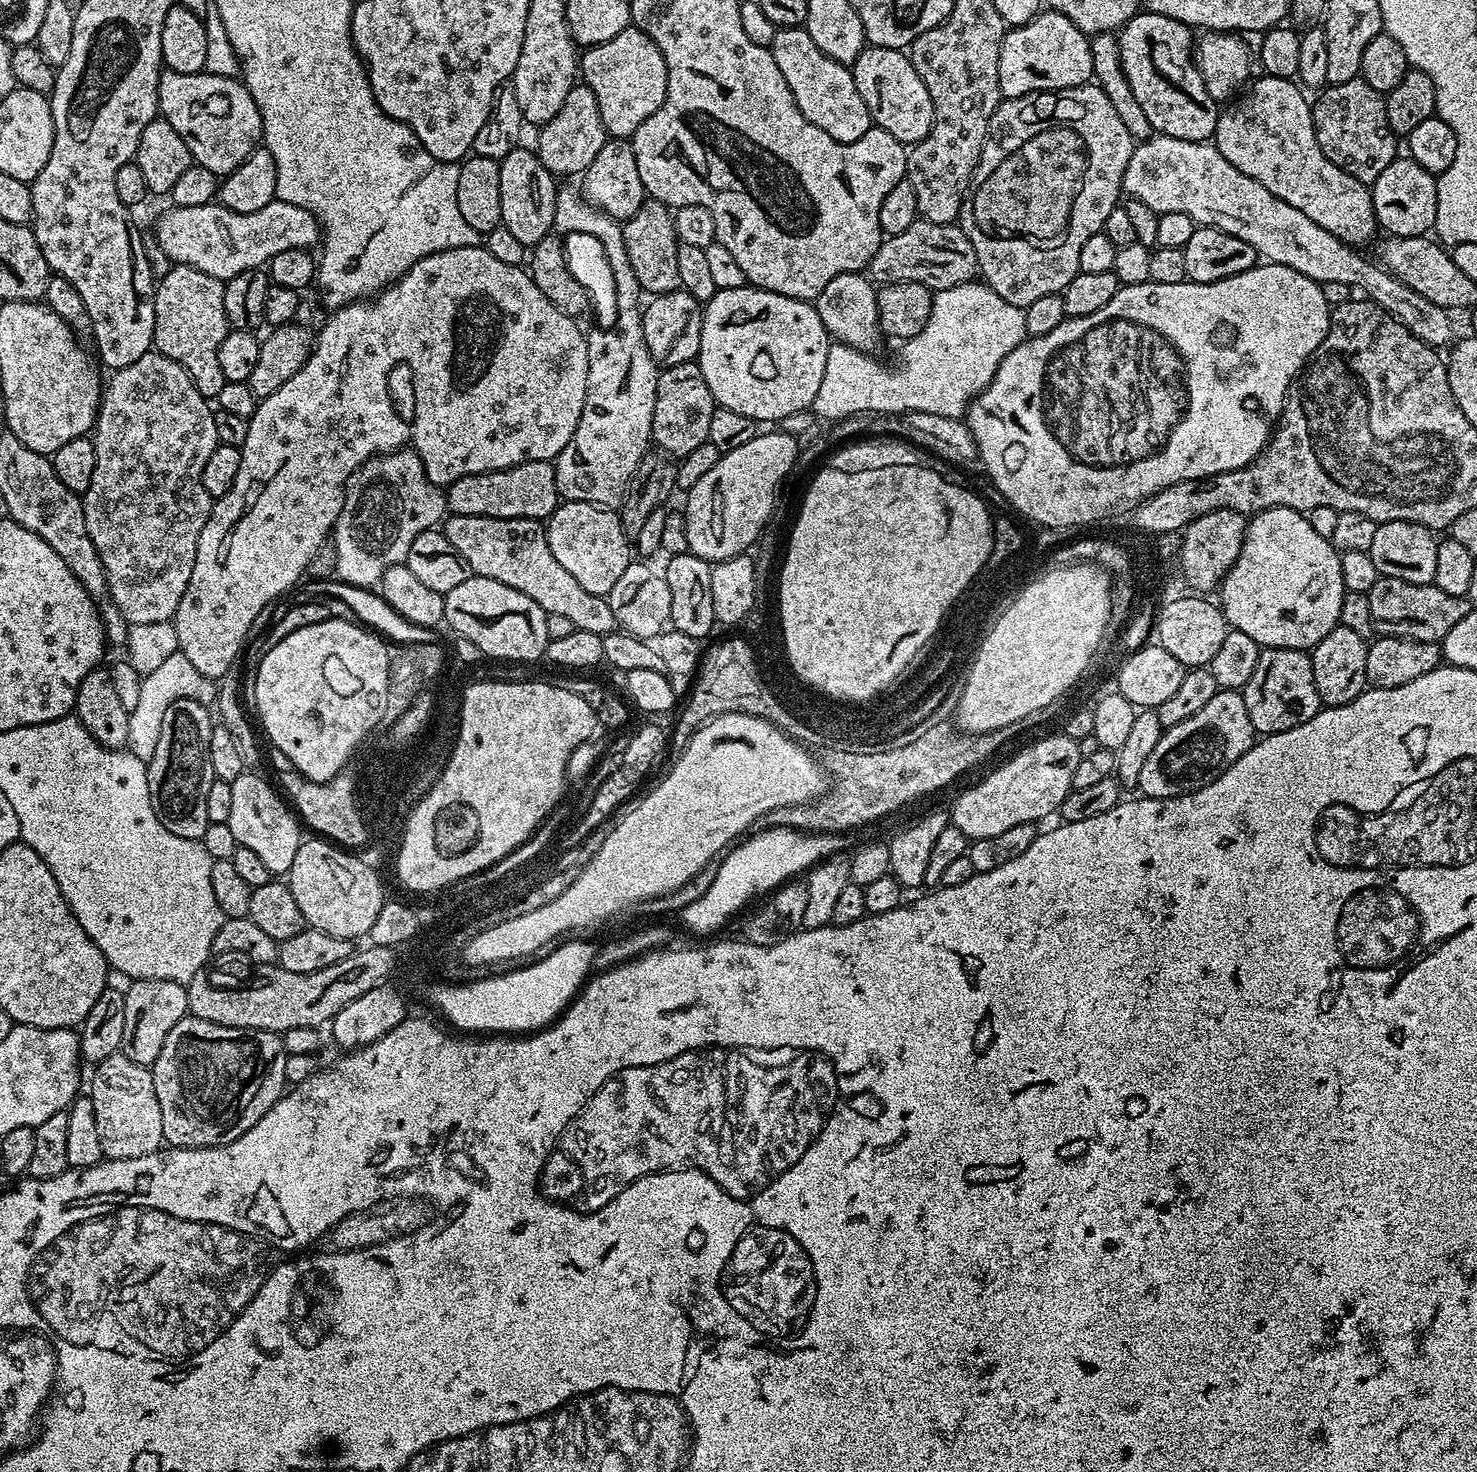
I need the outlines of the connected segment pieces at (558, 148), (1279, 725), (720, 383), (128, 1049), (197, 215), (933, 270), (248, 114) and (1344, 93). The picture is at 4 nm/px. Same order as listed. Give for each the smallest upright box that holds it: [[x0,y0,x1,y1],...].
[[534,82,610,178],[1242,648,1321,736],[698,286,830,422],[120,978,188,1066],[154,199,322,282],[868,218,978,292],[158,70,264,178],[1312,78,1398,186]]

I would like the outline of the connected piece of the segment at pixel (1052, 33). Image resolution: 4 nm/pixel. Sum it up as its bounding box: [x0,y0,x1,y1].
[998,10,1093,100]

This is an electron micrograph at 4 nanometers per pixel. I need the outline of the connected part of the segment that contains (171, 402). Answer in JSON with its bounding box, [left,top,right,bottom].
[82,350,218,625]

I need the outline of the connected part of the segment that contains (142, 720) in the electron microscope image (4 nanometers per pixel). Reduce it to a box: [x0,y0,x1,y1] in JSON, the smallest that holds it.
[127,651,218,762]

